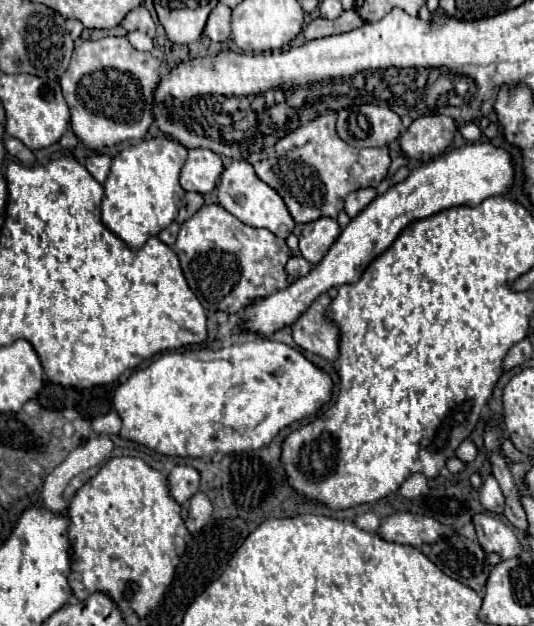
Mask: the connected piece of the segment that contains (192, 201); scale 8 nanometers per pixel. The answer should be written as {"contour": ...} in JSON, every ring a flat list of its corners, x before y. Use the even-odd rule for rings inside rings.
{"contour":[[187,192,184,197,184,204,185,207,179,209,178,216,175,220,180,225,191,218,204,205,204,197,200,193]]}

